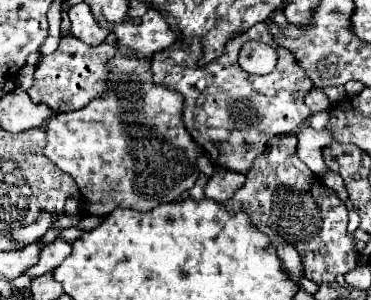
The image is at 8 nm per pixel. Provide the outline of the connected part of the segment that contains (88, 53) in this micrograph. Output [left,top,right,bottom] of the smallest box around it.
[28,32,120,112]

